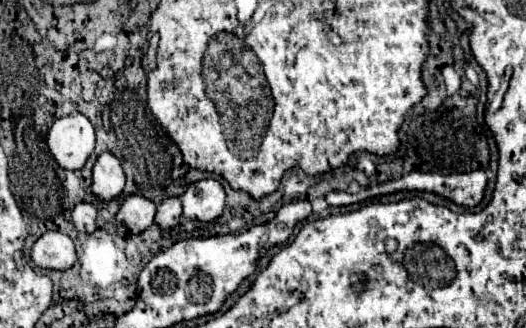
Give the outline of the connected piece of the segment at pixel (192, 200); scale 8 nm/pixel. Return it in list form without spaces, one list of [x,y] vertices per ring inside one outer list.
[[[203,179],[187,187],[181,197],[183,215],[197,221],[213,221],[225,209],[225,191],[219,181]]]

